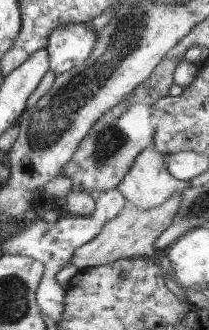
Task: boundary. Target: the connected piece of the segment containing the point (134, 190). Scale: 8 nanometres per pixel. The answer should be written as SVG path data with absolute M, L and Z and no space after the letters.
M149 147L135 157L135 162L131 165L129 172L123 177L121 183L117 185L117 189L123 193L127 205L133 205L139 207L139 209L149 209L161 205L173 193L183 191L189 186L189 181L179 180L169 173L165 153Z

